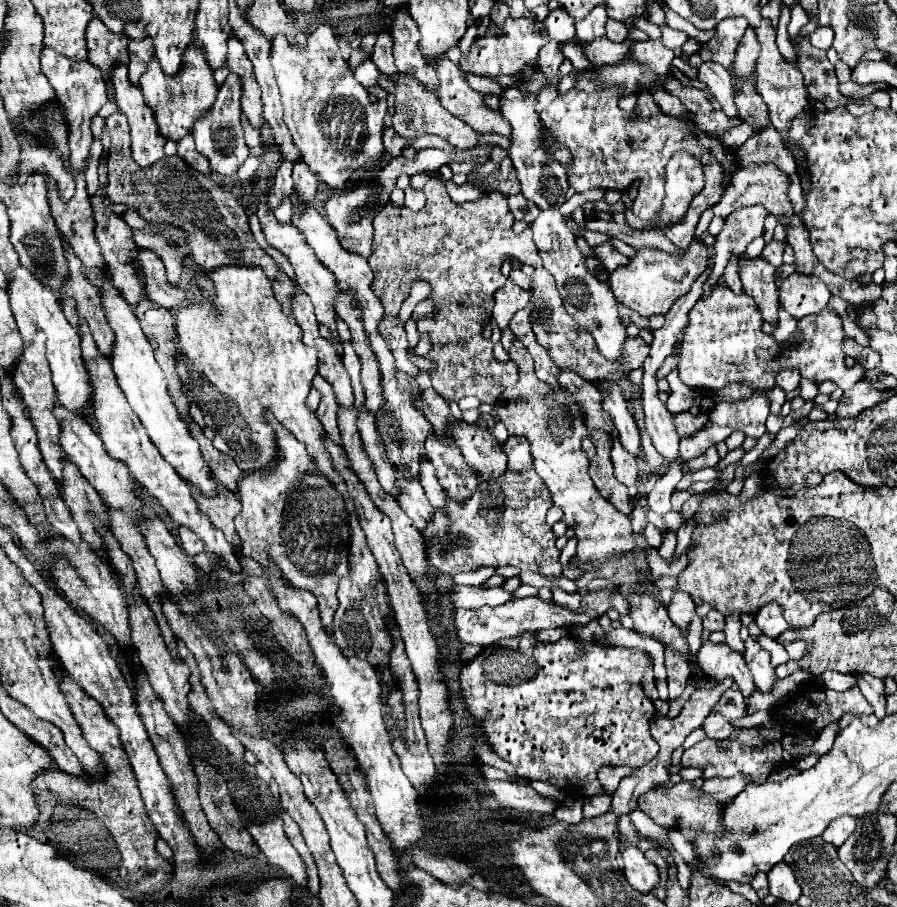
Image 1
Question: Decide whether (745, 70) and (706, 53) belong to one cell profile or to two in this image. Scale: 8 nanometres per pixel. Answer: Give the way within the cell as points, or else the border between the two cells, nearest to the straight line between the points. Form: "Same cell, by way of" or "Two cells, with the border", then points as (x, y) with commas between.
Two cells, with the border (733, 75), (733, 60), (735, 60), (737, 48), (740, 46), (741, 40), (743, 39), (746, 29), (749, 26)

